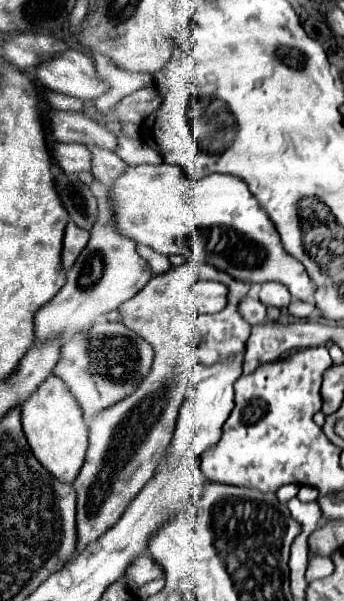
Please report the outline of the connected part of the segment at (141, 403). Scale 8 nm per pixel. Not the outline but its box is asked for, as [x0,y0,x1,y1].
[74,262,250,554]

